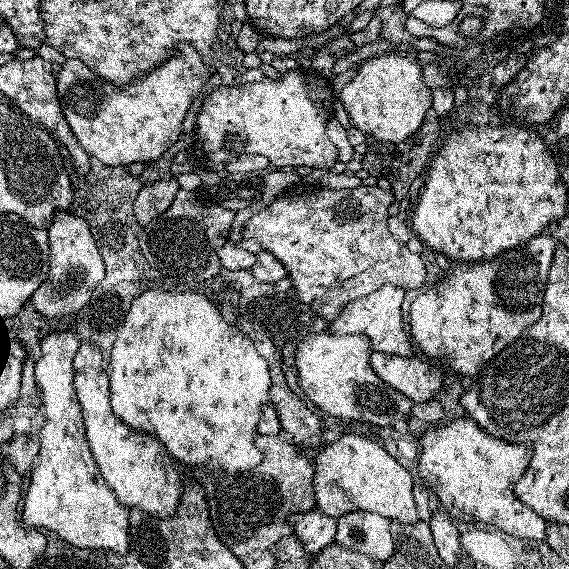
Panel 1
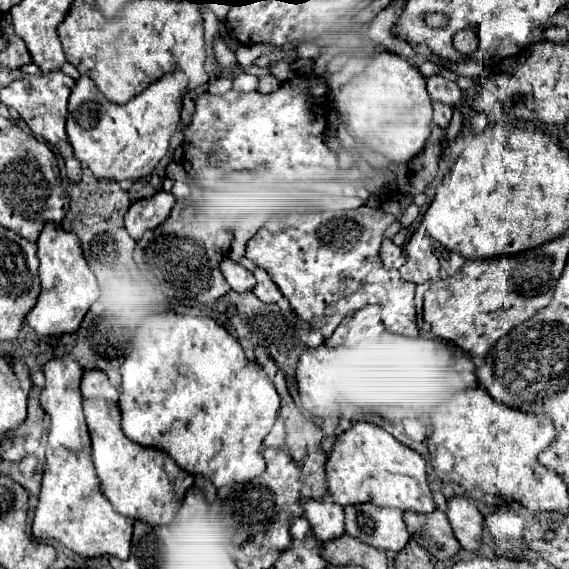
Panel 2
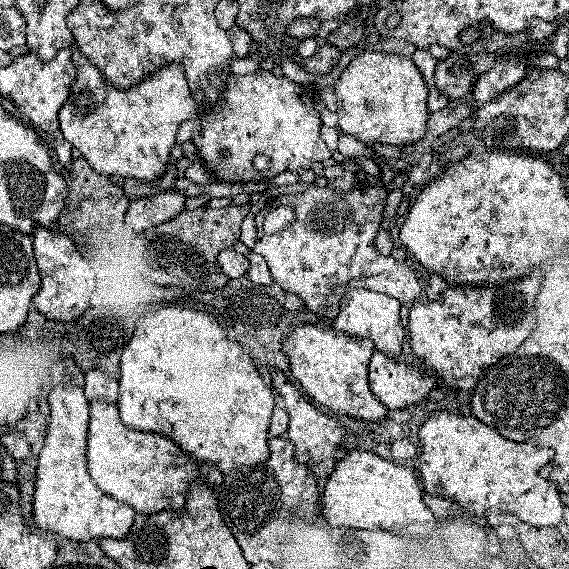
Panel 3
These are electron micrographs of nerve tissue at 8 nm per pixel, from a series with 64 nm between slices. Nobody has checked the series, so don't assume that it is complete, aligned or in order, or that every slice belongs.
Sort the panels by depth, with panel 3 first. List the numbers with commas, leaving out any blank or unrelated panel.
3, 2, 1

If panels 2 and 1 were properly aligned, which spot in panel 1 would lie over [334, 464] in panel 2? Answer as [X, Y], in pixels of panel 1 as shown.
[326, 478]

